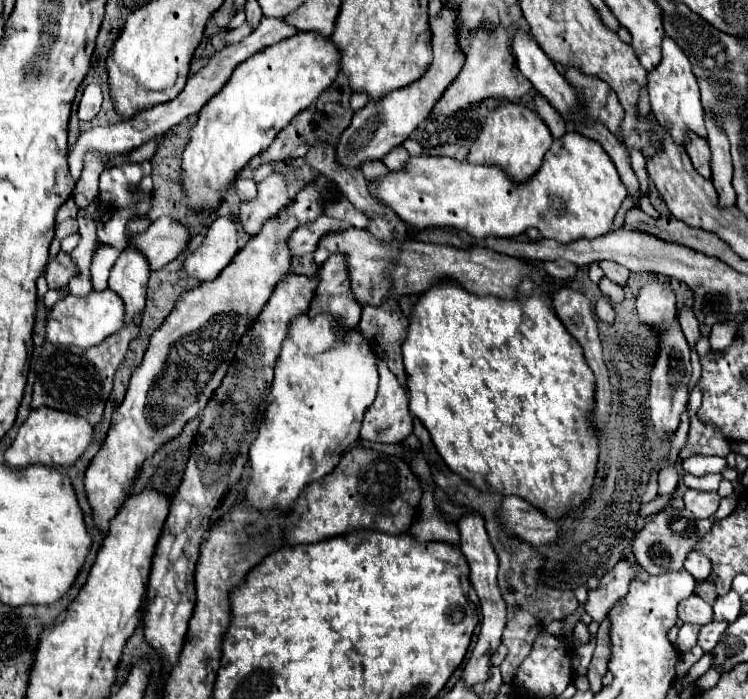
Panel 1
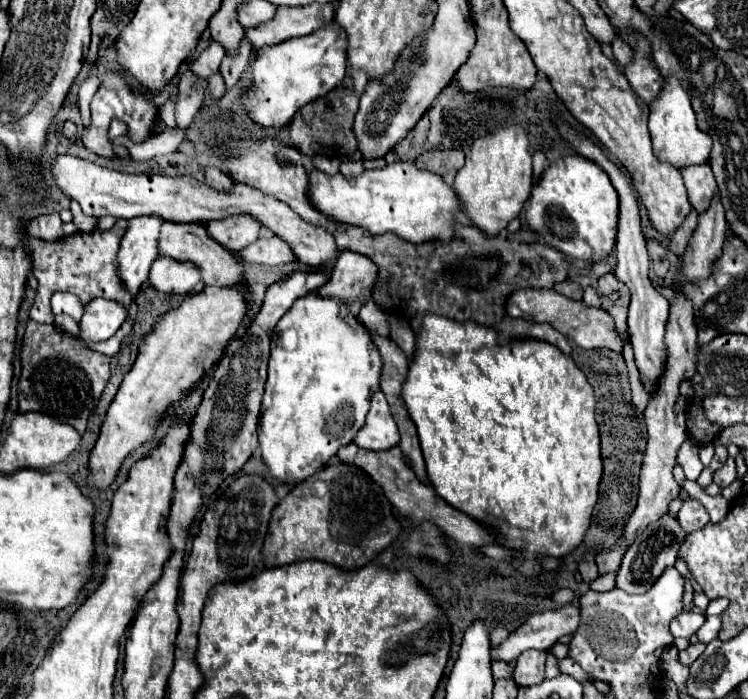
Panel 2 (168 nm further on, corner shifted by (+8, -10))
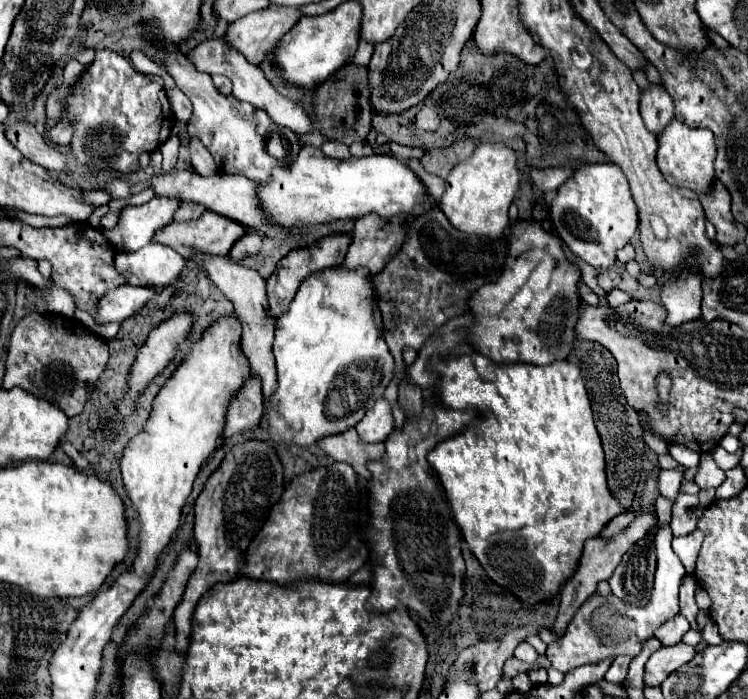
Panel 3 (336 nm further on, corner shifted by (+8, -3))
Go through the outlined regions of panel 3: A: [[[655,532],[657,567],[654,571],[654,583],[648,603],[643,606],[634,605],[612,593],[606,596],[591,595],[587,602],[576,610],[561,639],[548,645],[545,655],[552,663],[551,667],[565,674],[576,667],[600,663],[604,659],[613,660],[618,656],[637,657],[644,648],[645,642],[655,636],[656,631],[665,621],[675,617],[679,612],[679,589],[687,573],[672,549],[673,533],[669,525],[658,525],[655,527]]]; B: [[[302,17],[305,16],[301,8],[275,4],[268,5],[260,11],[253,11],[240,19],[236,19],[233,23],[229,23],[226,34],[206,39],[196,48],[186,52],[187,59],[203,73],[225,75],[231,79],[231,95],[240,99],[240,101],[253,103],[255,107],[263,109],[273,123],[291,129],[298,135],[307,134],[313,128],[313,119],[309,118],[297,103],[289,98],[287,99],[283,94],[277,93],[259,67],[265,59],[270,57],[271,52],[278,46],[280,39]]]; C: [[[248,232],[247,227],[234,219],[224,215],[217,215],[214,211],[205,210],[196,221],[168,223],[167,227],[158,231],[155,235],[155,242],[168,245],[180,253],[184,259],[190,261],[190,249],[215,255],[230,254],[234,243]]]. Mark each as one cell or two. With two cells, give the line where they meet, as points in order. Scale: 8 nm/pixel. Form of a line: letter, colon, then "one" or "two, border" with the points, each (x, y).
A: one
B: two, border (225, 34), (224, 36), (230, 45), (250, 62), (258, 65)
C: one

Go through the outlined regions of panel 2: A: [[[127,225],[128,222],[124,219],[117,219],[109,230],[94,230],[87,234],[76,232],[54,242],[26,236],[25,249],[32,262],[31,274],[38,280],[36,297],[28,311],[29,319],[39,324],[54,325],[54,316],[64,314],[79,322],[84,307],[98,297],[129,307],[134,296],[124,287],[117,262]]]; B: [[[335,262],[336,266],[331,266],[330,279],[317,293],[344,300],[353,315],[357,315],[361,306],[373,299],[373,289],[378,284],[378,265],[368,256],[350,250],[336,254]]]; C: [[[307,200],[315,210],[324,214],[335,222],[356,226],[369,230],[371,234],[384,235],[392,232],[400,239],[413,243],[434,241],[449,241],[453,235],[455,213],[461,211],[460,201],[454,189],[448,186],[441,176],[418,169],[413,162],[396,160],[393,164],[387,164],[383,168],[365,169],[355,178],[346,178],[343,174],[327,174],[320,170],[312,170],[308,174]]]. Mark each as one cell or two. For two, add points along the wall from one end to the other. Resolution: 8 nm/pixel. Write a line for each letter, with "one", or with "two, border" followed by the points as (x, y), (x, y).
A: two, border (83, 307), (73, 294), (66, 291), (56, 291), (50, 297), (50, 309), (54, 315)
B: one
C: one

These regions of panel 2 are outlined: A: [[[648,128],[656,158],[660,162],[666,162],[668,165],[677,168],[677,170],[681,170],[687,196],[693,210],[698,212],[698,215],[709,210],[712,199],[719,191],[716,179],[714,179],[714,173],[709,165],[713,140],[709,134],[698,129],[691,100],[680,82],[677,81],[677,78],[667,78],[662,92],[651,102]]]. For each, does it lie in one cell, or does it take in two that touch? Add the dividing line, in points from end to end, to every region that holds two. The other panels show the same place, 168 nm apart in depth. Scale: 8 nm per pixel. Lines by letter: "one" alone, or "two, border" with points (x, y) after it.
A: two, border (708, 163), (687, 165), (681, 170)

